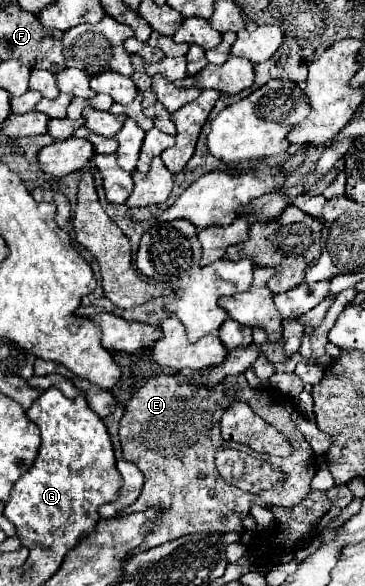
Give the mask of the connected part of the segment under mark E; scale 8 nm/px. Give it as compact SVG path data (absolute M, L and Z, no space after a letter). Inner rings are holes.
M193 371L189 375L179 373L151 377L141 389L133 393L121 417L119 439L123 445L123 459L139 467L145 483L139 499L129 507L121 509L117 517L145 511L151 507L161 509L155 521L145 523L145 539L139 547L131 549L131 555L143 553L151 547L163 545L189 533L243 533L241 513L249 513L251 503L263 507L281 503L287 507L305 499L311 491L309 485L317 471L317 465L309 443L293 425L293 421L299 417L293 397L285 397L283 393L277 393L277 389L251 389L243 375L227 375L221 383L207 389L195 381L197 375L201 375L201 371ZM239 401L249 403L249 407L255 409L265 419L265 423L273 425L279 433L283 433L293 447L293 453L289 457L267 455L271 463L279 465L287 473L283 485L275 487L275 491L251 495L226 484L215 469L213 455L219 447L225 445L219 433L221 415L227 411L227 407Z

